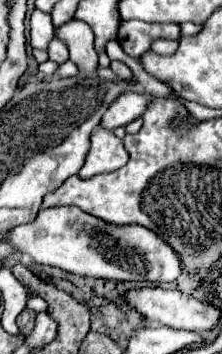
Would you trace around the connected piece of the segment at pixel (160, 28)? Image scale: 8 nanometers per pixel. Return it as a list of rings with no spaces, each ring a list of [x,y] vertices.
[[[124,21],[118,27],[116,41],[126,55],[140,59],[144,53],[150,51],[150,43],[158,37],[178,39],[180,25],[176,25],[176,23],[158,25],[158,23],[144,23],[144,21]]]

